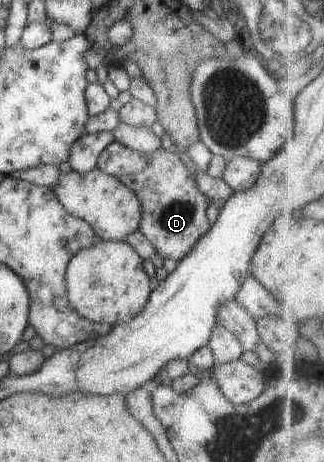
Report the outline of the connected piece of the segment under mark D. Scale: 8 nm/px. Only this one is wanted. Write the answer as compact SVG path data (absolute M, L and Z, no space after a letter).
M114 141L100 153L97 169L116 177L138 197L142 203L139 230L160 257L179 262L210 230L206 212L212 202L198 189L194 175L182 162L180 152L170 153L160 148L150 154L140 154Z

